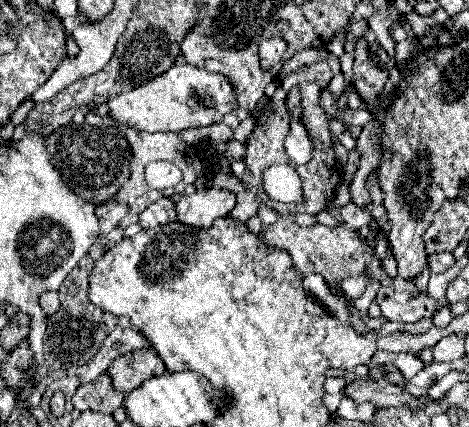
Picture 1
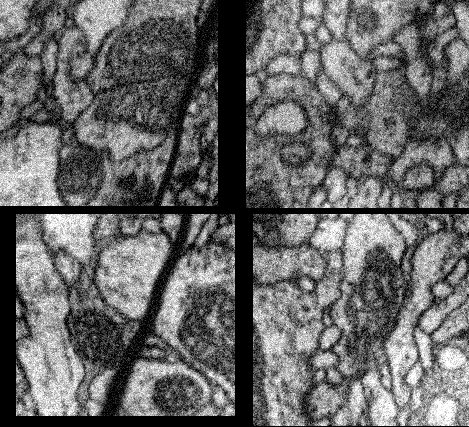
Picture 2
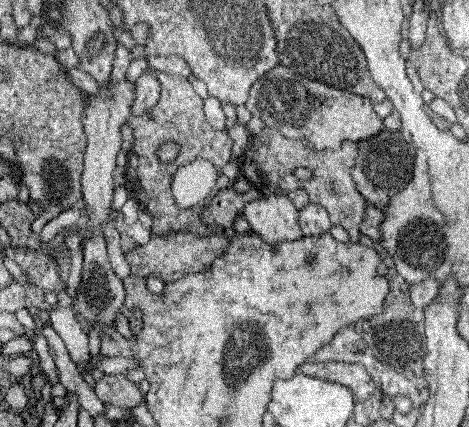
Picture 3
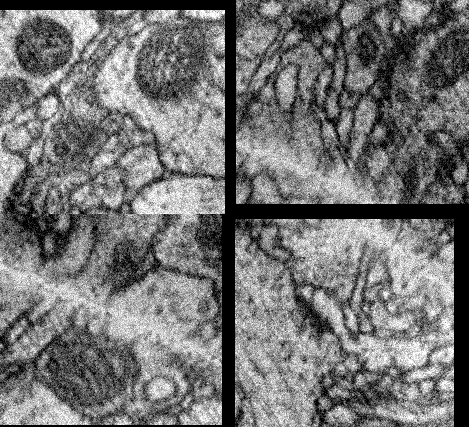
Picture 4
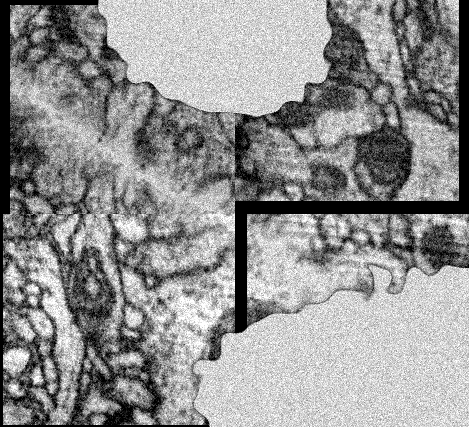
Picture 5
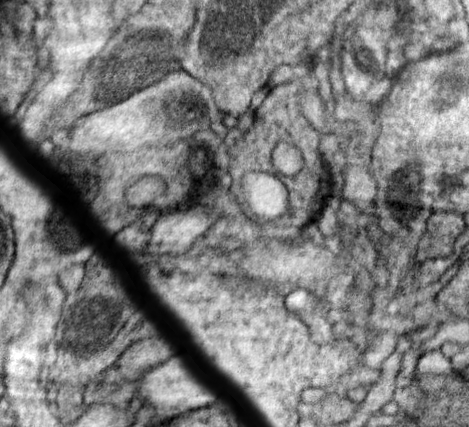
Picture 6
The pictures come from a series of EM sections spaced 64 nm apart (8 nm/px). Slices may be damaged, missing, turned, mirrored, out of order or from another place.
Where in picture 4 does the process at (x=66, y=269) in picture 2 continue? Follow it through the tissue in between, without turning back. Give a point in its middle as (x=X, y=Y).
(x=48, y=106)

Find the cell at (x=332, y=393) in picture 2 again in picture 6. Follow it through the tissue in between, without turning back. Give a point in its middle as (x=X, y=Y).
(x=333, y=409)

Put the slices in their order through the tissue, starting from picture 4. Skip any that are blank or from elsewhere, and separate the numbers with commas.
4, 1, 6, 3, 5, 2

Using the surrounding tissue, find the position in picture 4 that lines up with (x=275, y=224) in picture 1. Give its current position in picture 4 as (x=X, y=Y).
(x=269, y=234)

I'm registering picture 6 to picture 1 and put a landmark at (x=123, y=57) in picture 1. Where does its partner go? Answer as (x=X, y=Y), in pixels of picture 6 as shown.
(x=109, y=70)

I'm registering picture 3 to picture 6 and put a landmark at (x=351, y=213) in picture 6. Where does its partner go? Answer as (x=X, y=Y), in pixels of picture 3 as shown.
(x=106, y=203)

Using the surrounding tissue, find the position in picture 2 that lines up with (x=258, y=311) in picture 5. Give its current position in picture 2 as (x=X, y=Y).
(x=211, y=297)

